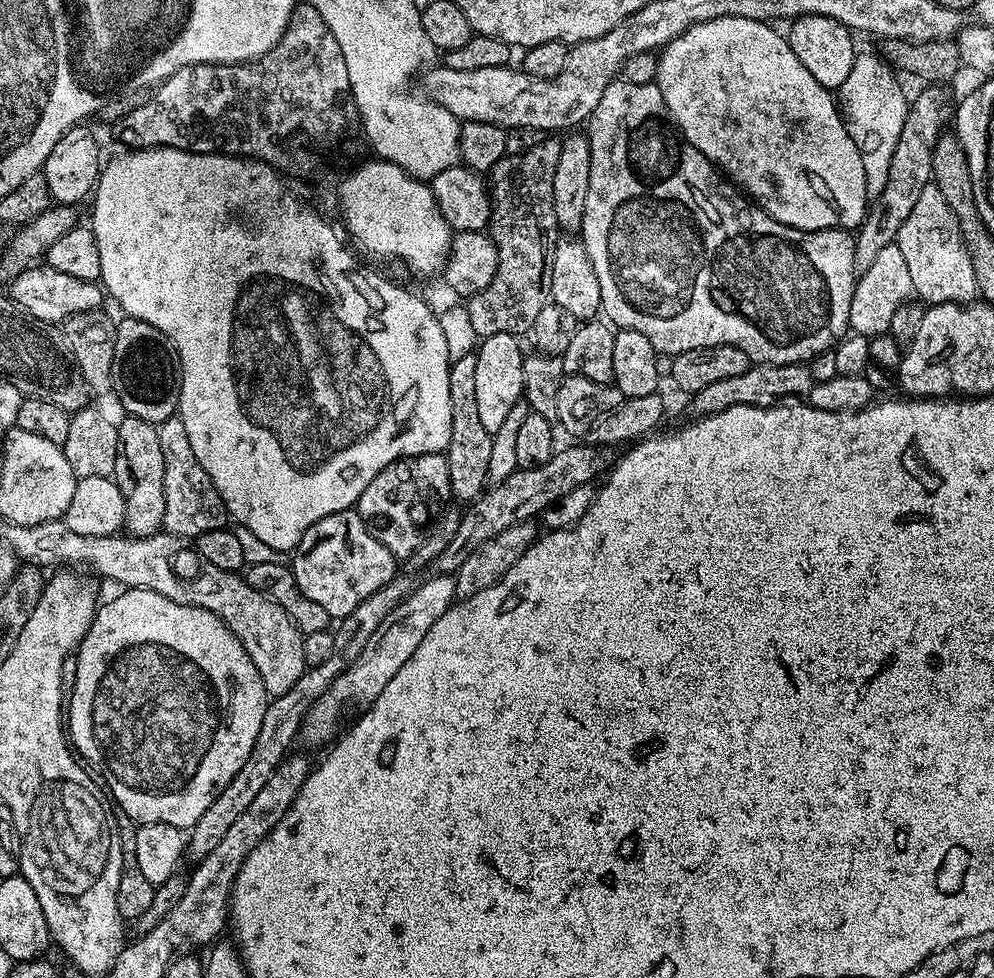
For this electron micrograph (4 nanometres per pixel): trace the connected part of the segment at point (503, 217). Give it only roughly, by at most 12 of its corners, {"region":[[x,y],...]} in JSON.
{"region":[[560,140],[492,168],[500,265],[466,300],[477,337],[527,333],[549,303]]}

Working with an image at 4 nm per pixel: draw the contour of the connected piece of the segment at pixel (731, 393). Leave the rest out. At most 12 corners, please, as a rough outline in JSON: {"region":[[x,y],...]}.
{"region":[[753,363],[691,393],[693,417],[774,408],[813,386],[803,364]]}

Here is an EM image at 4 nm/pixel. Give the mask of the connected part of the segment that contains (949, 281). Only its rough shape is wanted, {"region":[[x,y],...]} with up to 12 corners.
{"region":[[920,212],[894,241],[928,306],[973,303],[974,262],[958,218],[934,232]]}

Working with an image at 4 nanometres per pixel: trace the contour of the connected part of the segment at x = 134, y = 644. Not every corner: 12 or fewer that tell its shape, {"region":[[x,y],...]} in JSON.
{"region":[[129,588],[75,653],[71,747],[190,830],[270,697],[210,610]]}

